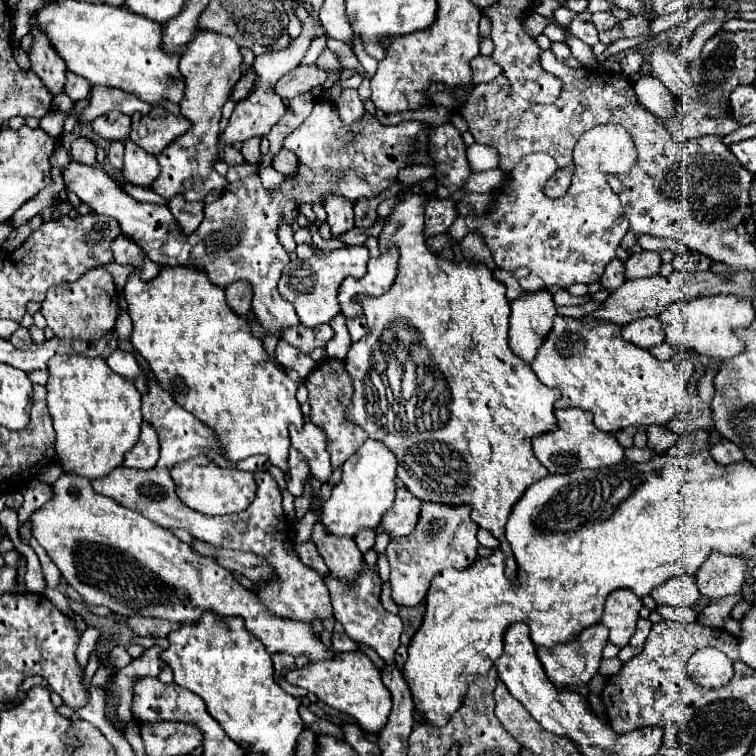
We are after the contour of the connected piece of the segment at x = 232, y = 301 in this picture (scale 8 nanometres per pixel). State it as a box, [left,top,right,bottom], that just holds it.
[226,282,252,316]

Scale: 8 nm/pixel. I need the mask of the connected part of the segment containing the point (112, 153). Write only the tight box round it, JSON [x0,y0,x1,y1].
[108,142,124,168]

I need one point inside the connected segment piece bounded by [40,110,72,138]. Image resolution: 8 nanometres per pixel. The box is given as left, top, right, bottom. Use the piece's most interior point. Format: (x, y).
(53, 124)

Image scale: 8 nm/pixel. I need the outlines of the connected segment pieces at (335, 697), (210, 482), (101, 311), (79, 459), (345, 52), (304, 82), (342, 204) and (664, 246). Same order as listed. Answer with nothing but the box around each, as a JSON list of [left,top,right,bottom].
[[286,652,392,734],[172,456,256,514],[40,268,120,342],[46,356,142,480],[326,38,368,78],[276,64,342,98],[324,194,354,234],[636,235,686,254]]

